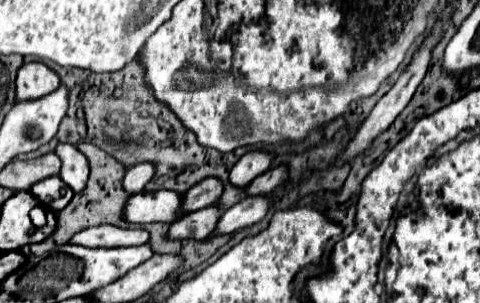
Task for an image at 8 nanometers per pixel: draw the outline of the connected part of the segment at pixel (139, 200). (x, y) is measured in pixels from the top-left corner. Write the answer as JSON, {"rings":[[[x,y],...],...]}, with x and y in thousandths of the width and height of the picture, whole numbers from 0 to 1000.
{"rings":[[[335,624],[335,630],[298,630],[281,637],[260,690],[260,723],[273,736],[365,736],[381,716],[381,637]]]}

